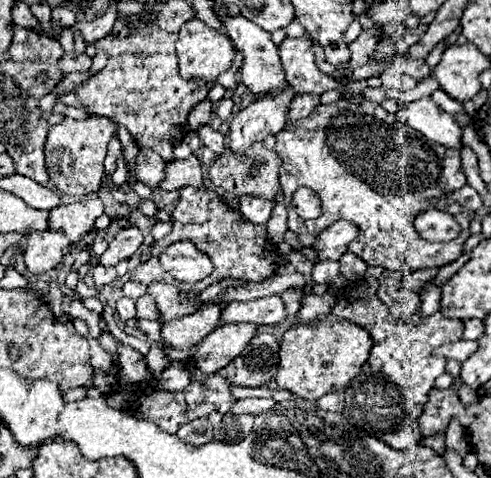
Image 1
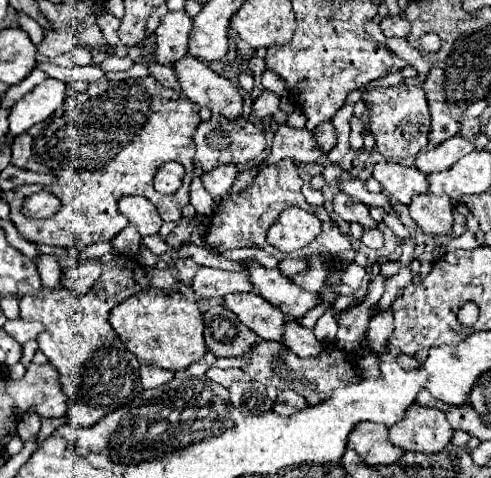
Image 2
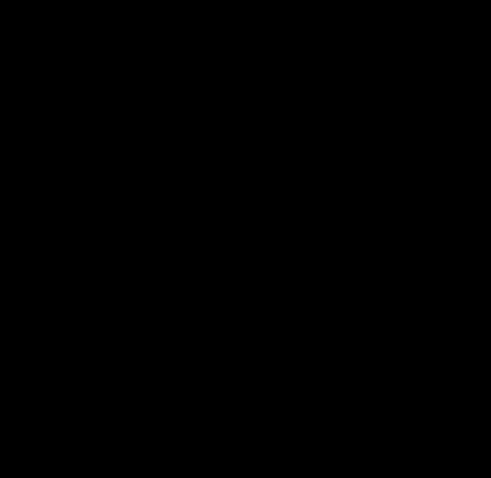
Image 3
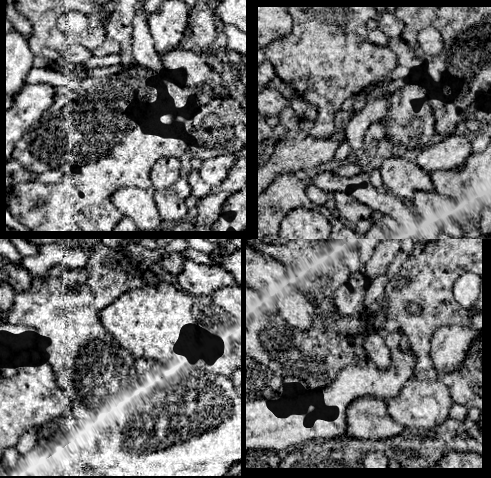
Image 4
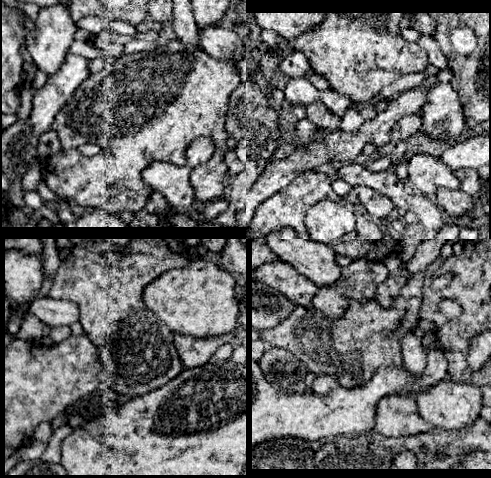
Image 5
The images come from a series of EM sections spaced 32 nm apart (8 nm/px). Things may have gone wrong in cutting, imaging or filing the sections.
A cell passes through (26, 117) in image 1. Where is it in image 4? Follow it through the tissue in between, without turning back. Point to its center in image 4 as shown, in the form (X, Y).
(484, 41)

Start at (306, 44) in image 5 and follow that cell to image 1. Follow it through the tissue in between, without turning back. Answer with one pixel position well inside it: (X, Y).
(140, 88)

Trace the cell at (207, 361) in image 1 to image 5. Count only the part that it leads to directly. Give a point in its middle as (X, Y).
(278, 275)

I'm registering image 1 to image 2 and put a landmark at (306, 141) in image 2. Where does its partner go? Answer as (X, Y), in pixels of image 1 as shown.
(169, 172)

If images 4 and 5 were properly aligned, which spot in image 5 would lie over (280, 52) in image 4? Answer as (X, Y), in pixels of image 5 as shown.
(312, 45)

